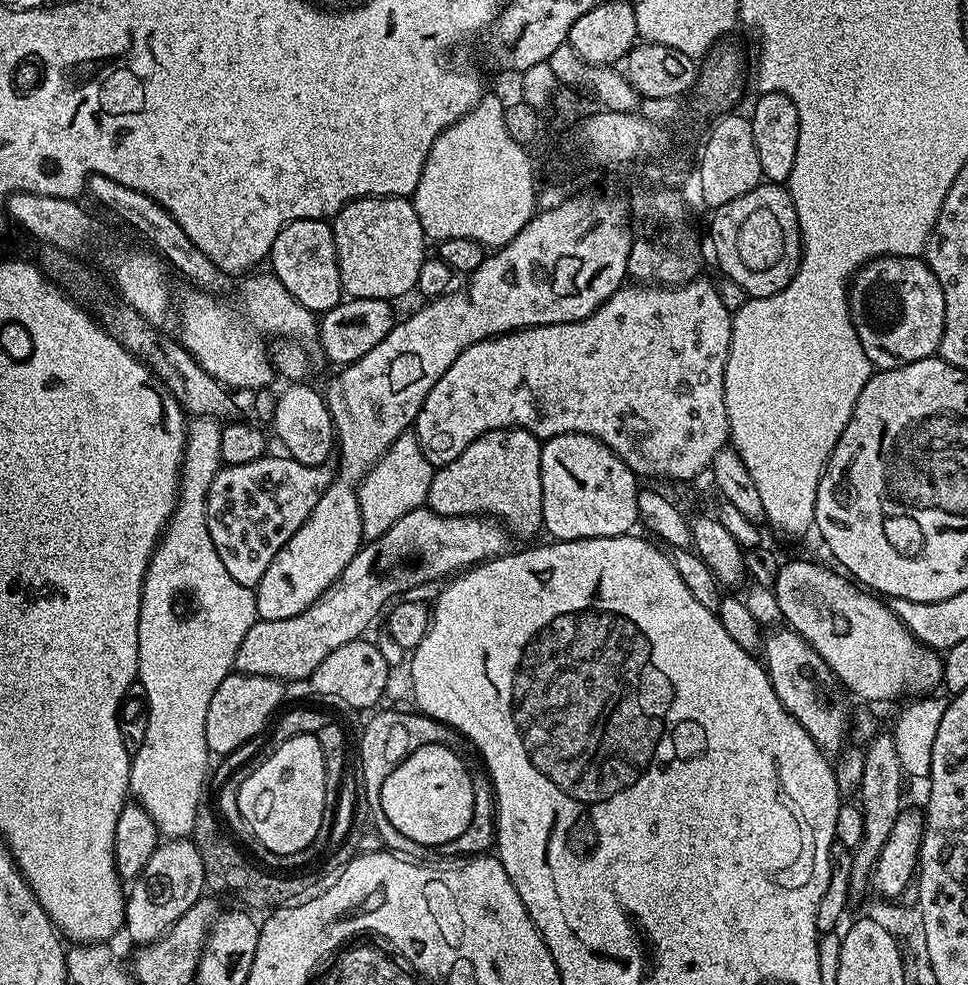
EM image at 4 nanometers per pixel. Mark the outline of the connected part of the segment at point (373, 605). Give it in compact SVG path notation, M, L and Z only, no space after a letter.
M427 506L410 510L381 537L367 541L358 550L358 554L350 558L350 566L346 566L338 579L309 608L302 610L302 614L294 614L294 618L281 620L257 619L256 624L250 626L246 638L242 638L242 646L238 646L235 671L269 676L281 682L307 681L323 660L334 654L334 650L338 650L338 646L346 646L346 642L361 639L367 633L364 631L379 616L381 619L390 602L411 593L408 592L411 588L420 588L431 580L443 581L486 560L495 560L497 556L505 555L510 548L508 539L508 529L501 521L490 516L443 516Z

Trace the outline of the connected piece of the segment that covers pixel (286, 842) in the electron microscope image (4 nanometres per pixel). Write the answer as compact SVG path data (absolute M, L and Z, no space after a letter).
M302 734L290 738L261 761L238 790L238 810L242 810L249 833L253 837L256 835L264 852L296 854L314 841L322 825L326 766L319 735Z

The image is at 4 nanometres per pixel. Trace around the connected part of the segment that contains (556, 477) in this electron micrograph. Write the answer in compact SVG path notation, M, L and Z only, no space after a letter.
M571 432L561 436L552 436L543 441L540 449L542 458L542 528L549 532L553 541L585 540L586 538L606 538L607 536L622 536L637 527L638 494L641 485L635 472L626 466L626 462L607 448L598 438Z

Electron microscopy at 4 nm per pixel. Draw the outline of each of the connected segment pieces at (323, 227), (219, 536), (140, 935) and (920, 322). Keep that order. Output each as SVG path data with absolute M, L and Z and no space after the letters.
M295 220L290 222L280 231L278 238L274 238L274 246L270 253L271 264L271 275L276 276L278 282L282 282L282 286L286 286L286 290L290 290L293 298L302 302L302 306L306 306L306 310L310 310L314 314L323 314L334 310L334 306L338 306L345 295L338 270L338 254L336 253L332 225L328 220Z
M265 458L242 466L224 464L214 482L210 482L206 498L206 526L218 558L222 558L236 581L253 590L262 582L262 574L266 574L270 562L274 562L274 554L310 518L334 475L331 463L306 466L291 458L283 459Z
M191 838L165 839L156 847L154 854L150 854L150 862L146 862L142 874L131 881L126 896L126 933L133 945L153 944L159 936L169 932L174 921L182 918L182 914L186 914L186 910L190 910L190 906L194 906L205 892L202 854L198 854L196 841Z
M879 256L877 260L870 260L850 281L848 294L848 306L852 310L852 324L856 327L858 338L862 342L862 350L866 350L866 358L870 358L873 369L897 368L910 362L918 362L927 356L937 355L940 351L940 339L944 329L944 299L942 298L942 286L938 286L938 278L930 270L930 266L920 256Z

